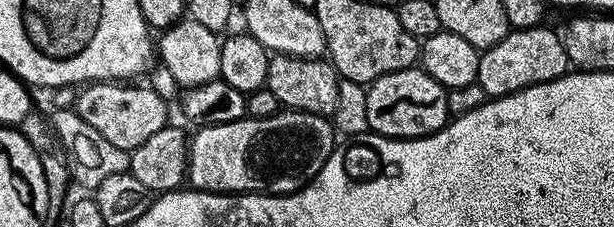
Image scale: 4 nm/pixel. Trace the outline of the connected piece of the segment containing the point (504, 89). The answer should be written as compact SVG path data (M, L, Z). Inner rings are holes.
M539 24L523 30L511 29L502 40L481 51L478 56L476 83L483 89L487 99L503 98L517 90L551 82L561 78L571 69L572 63L566 54L565 41L546 24Z

